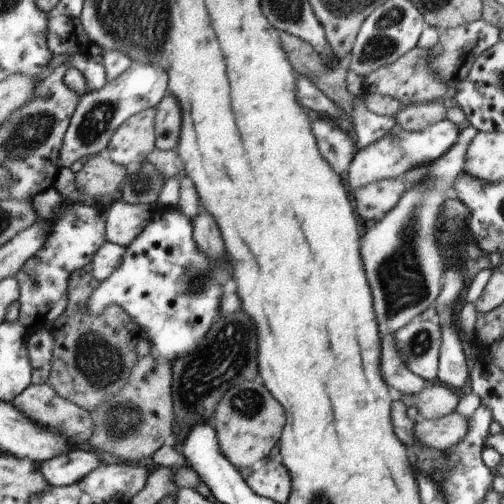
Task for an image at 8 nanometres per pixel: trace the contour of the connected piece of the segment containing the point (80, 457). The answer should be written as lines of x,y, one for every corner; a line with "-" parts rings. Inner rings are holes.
83,447
55,456
40,464
39,468
47,485
69,486
79,482
83,476
87,476
102,464
102,460
98,459
91,448

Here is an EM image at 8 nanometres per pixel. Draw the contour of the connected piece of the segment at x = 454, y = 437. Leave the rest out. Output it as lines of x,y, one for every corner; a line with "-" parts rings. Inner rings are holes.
456,411
433,420
420,418
413,426
413,440
425,448
444,450
467,436
469,421

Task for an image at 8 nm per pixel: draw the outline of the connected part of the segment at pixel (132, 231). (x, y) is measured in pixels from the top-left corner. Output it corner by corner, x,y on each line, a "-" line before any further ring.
116,199
106,209
105,241
126,247
153,218
154,206
129,204

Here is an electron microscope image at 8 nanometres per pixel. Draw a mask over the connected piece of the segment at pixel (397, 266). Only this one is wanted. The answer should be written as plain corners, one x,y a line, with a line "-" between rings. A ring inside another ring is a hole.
469,124
459,129
453,146
423,168
427,176
421,182
408,186
393,209
363,234
363,268
367,268
367,280
371,280
375,316
379,316
379,336
383,336
383,364
379,364
379,372
383,372
387,386
395,388
401,397
419,394
425,382
415,376
398,356
394,348
393,332
422,315
427,306
438,298
443,264
433,238
435,218
457,172
461,173
461,166
466,160
466,148
476,132

